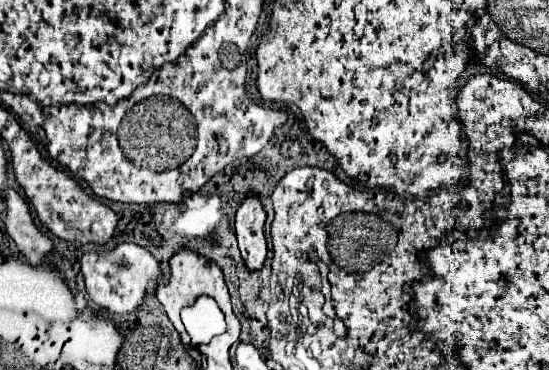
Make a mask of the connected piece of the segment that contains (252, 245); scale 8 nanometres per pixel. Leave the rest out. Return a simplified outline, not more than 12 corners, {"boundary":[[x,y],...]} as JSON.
{"boundary":[[255,193],[241,201],[235,229],[241,257],[251,271],[267,255],[267,213]]}

